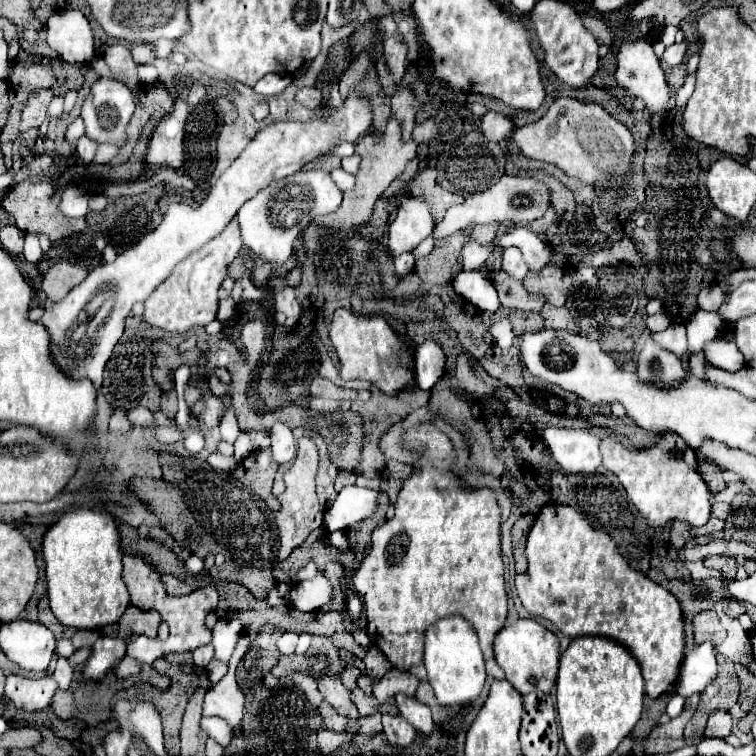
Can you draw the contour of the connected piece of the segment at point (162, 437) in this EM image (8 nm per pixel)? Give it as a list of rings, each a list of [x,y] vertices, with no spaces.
[[[173,424],[173,426],[155,426],[153,432],[155,432],[157,442],[163,442],[163,444],[175,444],[175,442],[181,442],[185,438],[183,430],[177,424]]]

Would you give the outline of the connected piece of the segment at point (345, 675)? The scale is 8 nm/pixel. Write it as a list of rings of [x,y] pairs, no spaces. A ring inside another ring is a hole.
[[[345,666],[345,670],[341,672],[341,680],[343,680],[343,684],[345,684],[349,690],[353,690],[353,688],[357,686],[359,674],[361,674],[359,668],[355,668],[355,666]]]

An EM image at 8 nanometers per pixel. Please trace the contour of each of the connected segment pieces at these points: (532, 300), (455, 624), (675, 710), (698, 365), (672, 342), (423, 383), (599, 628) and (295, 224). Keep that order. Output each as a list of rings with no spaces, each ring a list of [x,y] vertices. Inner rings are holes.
[[[497,272],[495,278],[495,288],[499,294],[499,300],[505,308],[517,308],[523,312],[541,312],[545,298],[539,294],[531,294],[525,290],[521,280],[515,280],[503,272]]]
[[[463,616],[441,618],[425,630],[423,664],[427,668],[429,682],[435,690],[439,704],[467,704],[473,702],[485,686],[485,662],[479,648],[475,628]]]
[[[673,694],[671,700],[669,700],[669,704],[667,704],[667,716],[669,716],[669,718],[677,718],[677,716],[681,714],[681,710],[683,710],[683,704],[685,704],[683,696]]]
[[[703,352],[693,354],[693,356],[689,358],[689,372],[691,372],[691,374],[695,374],[697,378],[703,378],[703,380],[705,380],[703,366],[705,366],[705,362],[703,362]]]
[[[683,325],[669,326],[663,332],[651,334],[657,344],[661,344],[665,350],[675,352],[677,356],[683,356],[687,352],[687,334]]]
[[[425,340],[415,352],[415,382],[421,390],[431,390],[445,372],[445,352],[435,340]]]
[[[547,504],[541,508],[527,540],[527,574],[519,574],[515,578],[517,594],[523,606],[533,614],[553,622],[565,636],[603,636],[611,638],[617,644],[625,646],[637,664],[641,666],[641,674],[645,680],[645,694],[649,698],[659,698],[681,676],[683,648],[685,648],[685,632],[683,632],[683,614],[677,598],[667,592],[663,586],[655,584],[641,572],[627,566],[623,556],[617,550],[615,540],[603,532],[589,526],[589,522],[571,506],[563,504]]]
[[[301,170],[287,178],[273,180],[269,186],[257,192],[237,214],[243,244],[267,262],[285,262],[293,252],[293,242],[301,230],[315,218],[331,214],[341,204],[341,190],[325,170]]]

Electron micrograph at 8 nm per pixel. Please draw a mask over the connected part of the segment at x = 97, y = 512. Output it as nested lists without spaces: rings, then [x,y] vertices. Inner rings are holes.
[[[79,506],[65,512],[57,524],[53,524],[43,540],[43,556],[45,556],[45,574],[47,574],[47,596],[55,618],[75,630],[99,630],[103,626],[117,624],[123,612],[127,610],[129,592],[121,578],[121,548],[119,548],[119,530],[113,520],[113,512],[103,506]]]

